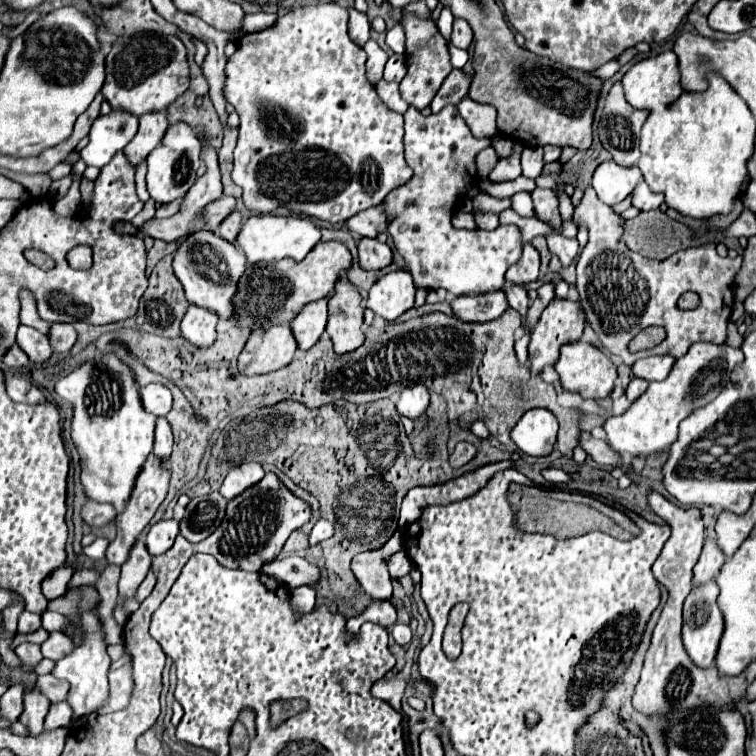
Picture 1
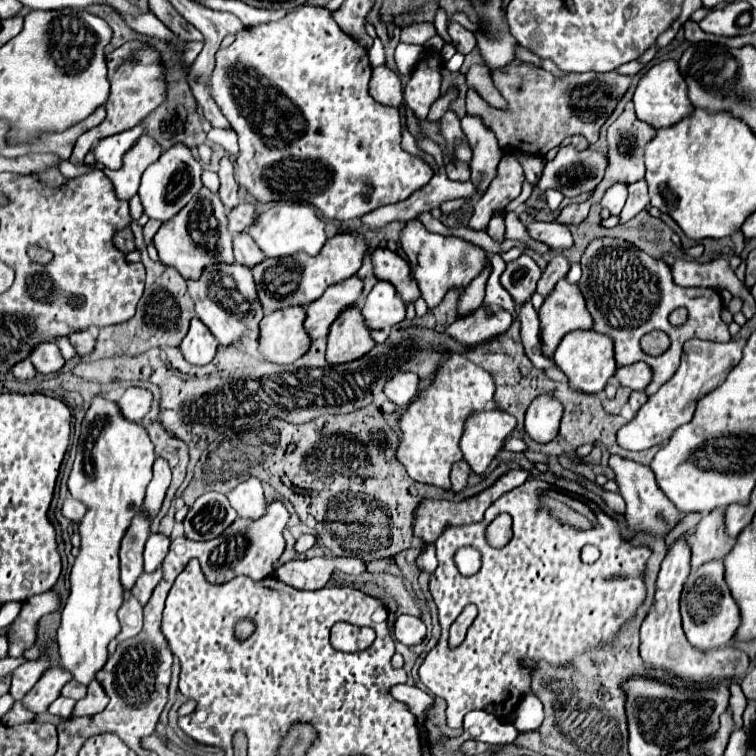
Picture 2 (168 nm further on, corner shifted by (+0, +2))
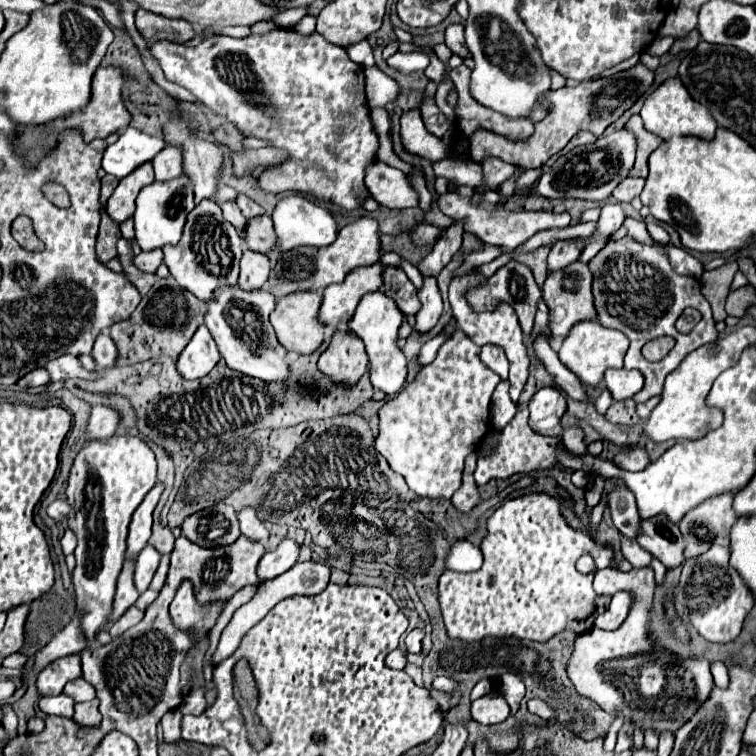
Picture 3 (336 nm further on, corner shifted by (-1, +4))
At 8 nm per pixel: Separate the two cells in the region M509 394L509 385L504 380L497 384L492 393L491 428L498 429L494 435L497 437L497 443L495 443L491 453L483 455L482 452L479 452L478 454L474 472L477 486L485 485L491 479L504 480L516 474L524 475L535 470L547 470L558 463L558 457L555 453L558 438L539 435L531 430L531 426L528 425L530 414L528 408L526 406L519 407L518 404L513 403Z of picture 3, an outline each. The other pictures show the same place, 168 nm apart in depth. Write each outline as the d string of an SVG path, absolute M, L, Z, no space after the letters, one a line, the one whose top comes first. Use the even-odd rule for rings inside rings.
M502 380L492 393L491 428L503 429L513 419L516 412L519 412L518 404L513 403L509 394L509 385L507 385L507 381Z
M520 406L519 412L516 412L513 419L503 429L495 433L494 437L497 437L497 443L495 443L493 451L487 455L479 452L474 472L477 486L485 485L491 479L504 480L516 474L524 475L535 470L547 470L558 463L555 453L558 438L539 435L531 430L531 426L528 425L529 414L526 406Z

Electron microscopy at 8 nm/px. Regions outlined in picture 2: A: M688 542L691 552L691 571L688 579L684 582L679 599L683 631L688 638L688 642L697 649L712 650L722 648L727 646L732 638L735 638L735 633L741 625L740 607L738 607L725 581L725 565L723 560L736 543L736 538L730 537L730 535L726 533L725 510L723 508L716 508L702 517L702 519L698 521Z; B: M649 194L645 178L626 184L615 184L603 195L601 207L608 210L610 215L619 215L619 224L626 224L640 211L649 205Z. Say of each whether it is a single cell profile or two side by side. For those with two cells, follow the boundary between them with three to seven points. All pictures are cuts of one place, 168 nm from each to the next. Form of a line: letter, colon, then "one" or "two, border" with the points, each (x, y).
A: two, border (722, 560), (712, 558), (697, 567), (691, 568)
B: two, border (627, 185), (626, 198), (619, 214)

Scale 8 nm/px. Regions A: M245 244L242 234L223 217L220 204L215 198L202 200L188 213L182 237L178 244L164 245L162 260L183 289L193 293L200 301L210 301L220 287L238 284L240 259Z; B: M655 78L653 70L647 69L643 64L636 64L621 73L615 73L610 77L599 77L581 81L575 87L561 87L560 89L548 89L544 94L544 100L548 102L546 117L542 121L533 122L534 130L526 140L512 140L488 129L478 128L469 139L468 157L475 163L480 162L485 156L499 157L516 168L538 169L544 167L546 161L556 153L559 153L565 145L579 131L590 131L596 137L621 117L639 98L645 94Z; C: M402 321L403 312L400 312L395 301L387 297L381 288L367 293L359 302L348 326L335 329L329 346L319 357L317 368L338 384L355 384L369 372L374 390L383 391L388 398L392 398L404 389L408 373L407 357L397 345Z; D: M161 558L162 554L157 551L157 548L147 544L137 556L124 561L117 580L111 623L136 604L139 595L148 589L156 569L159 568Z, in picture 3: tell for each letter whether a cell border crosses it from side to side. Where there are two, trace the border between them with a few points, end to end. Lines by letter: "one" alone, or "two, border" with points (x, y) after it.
A: one
B: one
C: two, border (346, 327), (350, 328), (362, 341), (363, 347), (366, 350), (368, 371)
D: two, border (137, 556), (135, 558), (133, 581), (139, 594)

